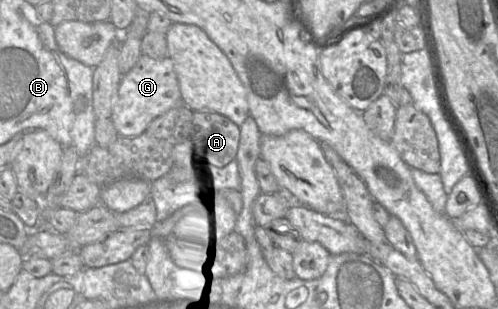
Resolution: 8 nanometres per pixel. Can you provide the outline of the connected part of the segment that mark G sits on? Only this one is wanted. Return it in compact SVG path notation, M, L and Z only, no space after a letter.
M142 54L136 65L121 77L110 119L119 136L137 137L146 131L153 119L182 104L179 82L171 58L153 59Z

